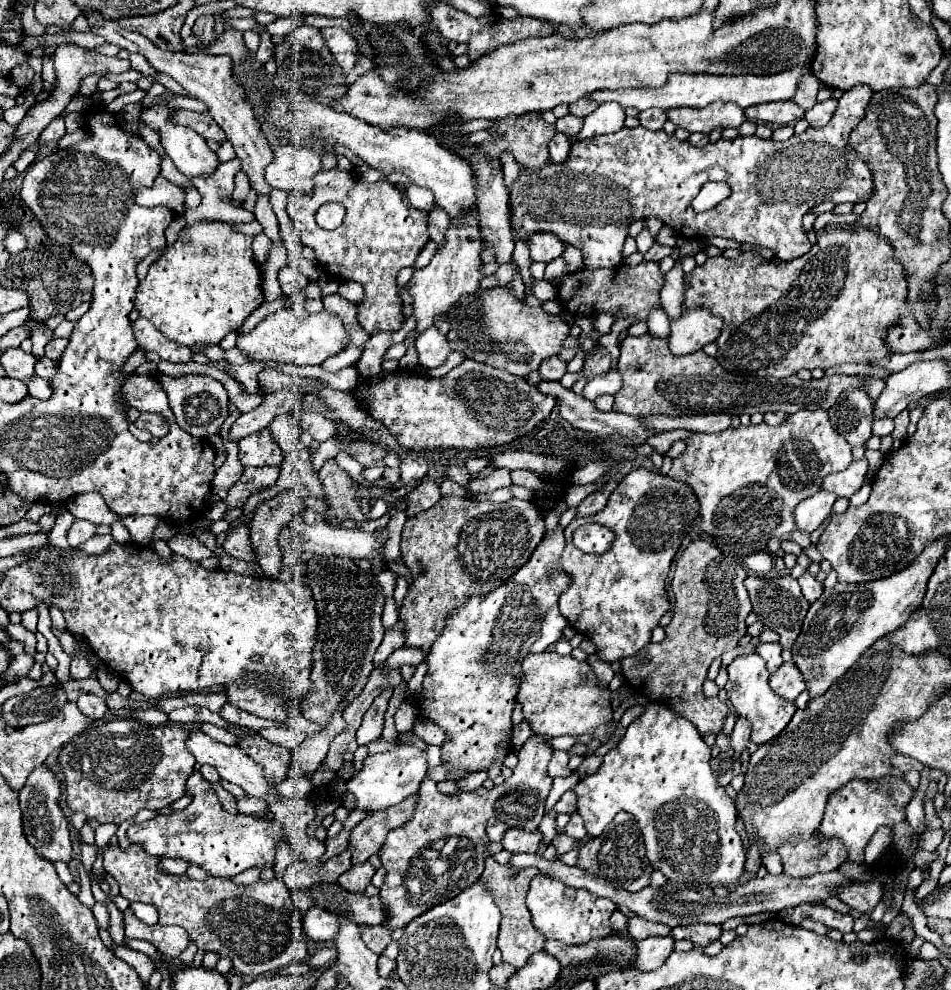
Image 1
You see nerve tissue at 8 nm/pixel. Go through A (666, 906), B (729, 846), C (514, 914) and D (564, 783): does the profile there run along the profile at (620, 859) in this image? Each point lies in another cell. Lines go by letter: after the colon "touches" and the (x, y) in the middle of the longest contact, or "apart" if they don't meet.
A: touches (610, 882)
B: touches (640, 832)
C: apart
D: apart

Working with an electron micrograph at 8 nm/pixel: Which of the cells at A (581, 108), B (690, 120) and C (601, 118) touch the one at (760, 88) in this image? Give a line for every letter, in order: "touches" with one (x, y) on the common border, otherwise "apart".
A: touches (594, 100)
B: touches (708, 104)
C: touches (613, 101)

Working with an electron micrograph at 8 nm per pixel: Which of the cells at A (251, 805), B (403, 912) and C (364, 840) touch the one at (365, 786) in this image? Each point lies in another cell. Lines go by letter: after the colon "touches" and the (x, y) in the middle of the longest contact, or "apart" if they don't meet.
A: apart
B: touches (420, 783)
C: touches (393, 804)

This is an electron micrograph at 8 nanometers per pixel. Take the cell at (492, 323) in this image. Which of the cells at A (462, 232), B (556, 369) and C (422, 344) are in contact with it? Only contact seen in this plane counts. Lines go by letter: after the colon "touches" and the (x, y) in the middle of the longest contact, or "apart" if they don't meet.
A: touches (459, 300)
B: touches (545, 359)
C: touches (449, 341)

